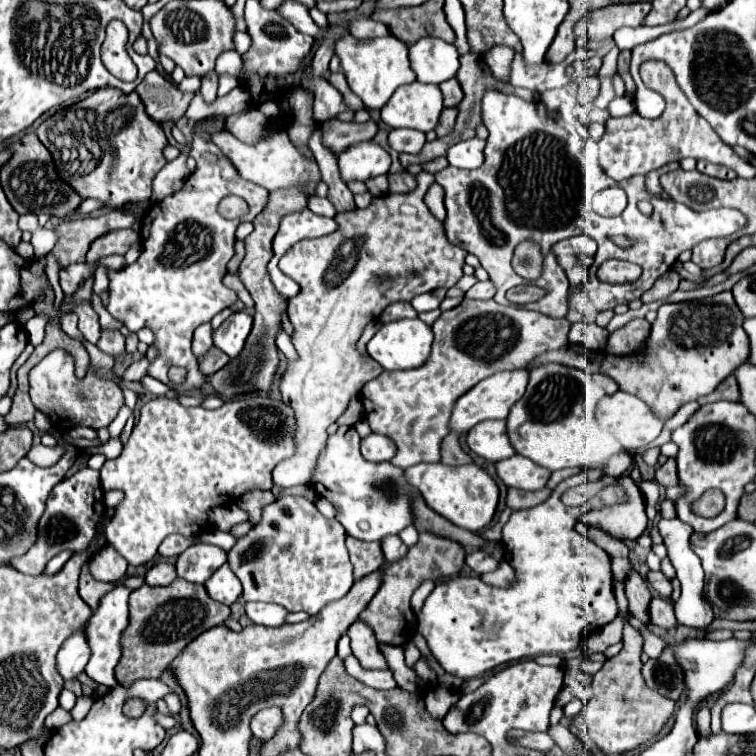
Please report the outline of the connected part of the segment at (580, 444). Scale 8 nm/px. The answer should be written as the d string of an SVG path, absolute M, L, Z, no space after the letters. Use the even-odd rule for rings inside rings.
M549 363L543 367L535 367L529 373L529 385L525 395L513 405L507 417L507 435L515 451L533 463L553 471L547 487L553 489L563 479L579 473L581 470L595 469L595 463L611 457L623 449L619 445L619 437L615 433L605 433L599 429L595 417L585 413L583 407L583 391L585 381L591 381L591 387L603 391L591 377L591 373ZM577 467L579 469L565 469Z

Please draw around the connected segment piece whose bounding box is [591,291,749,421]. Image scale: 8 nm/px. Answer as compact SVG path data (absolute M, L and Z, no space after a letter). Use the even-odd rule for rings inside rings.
M723 291L719 295L699 299L699 301L661 305L645 349L641 349L637 355L631 355L631 357L615 357L615 355L601 351L601 353L593 355L591 369L595 373L603 373L603 375L611 377L619 385L621 391L633 393L639 399L643 399L645 403L649 403L651 411L661 415L661 421L667 421L675 415L675 411L683 403L695 401L701 395L711 393L725 377L729 377L747 359L749 359L749 337L743 331L741 309L737 307L731 291Z

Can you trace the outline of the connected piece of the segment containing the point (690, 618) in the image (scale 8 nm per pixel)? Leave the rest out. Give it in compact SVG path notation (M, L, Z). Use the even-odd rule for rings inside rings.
M661 519L659 521L659 531L663 535L663 541L669 551L669 559L677 571L677 579L681 581L681 597L675 603L675 615L677 621L697 633L705 633L713 621L713 607L705 599L705 589L703 589L703 567L701 559L691 551L689 547L689 537L693 533L693 527L689 523L681 523L681 519Z

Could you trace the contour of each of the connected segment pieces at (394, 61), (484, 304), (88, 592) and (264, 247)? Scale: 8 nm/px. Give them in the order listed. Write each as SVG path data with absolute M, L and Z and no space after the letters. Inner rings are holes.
M347 35L335 43L335 55L341 59L349 89L363 101L365 109L381 109L399 85L415 81L413 69L407 59L407 45L393 35L377 39L353 39L351 35Z
M463 299L461 305L457 305L451 311L441 313L441 317L433 323L433 351L431 359L427 359L425 365L409 371L383 371L379 377L369 381L361 389L361 399L369 403L367 407L367 421L375 433L387 435L397 445L397 455L391 461L395 467L407 469L411 465L417 465L421 461L425 463L437 463L439 461L439 445L443 437L449 433L447 423L453 409L453 403L467 393L473 385L477 385L481 379L487 379L499 371L509 369L525 369L527 363L531 363L537 355L561 349L567 345L567 333L571 323L567 319L553 319L547 315L541 315L537 311L529 311L523 307L505 307L491 301L473 301Z
M87 563L83 565L81 577L79 577L79 595L81 595L81 599L83 599L91 609L95 609L95 607L99 605L99 599L101 599L111 587L113 587L111 583L101 583L101 581L97 581L97 579L91 579L89 565L87 565Z
M293 189L271 191L267 207L253 221L255 231L245 239L245 259L239 267L239 277L255 301L255 315L253 315L253 329L249 333L249 339L245 341L241 355L237 359L231 359L221 371L217 371L209 377L213 391L225 399L233 399L235 395L253 393L253 391L271 391L271 387L273 387L273 377L279 369L279 353L277 353L275 337L281 331L281 321L283 321L283 313L287 307L287 299L273 287L269 271L267 271L267 263L273 257L271 241L273 241L275 233L279 231L281 219L287 213L305 209L307 199L309 199L309 195L301 195L301 191L293 191Z

